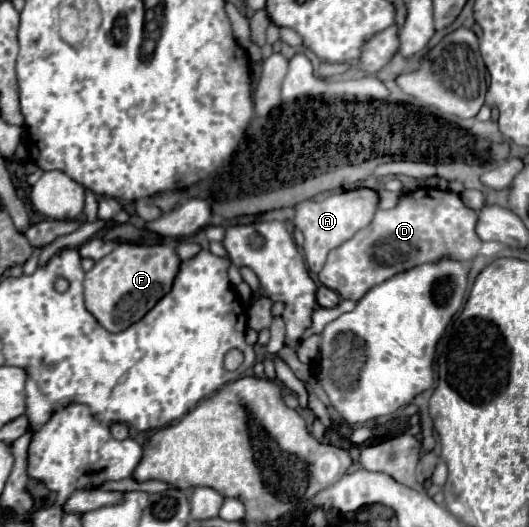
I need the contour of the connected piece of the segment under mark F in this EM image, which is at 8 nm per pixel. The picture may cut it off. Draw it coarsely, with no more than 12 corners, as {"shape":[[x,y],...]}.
{"shape":[[118,243],[86,273],[98,323],[124,331],[170,289],[170,245]]}

